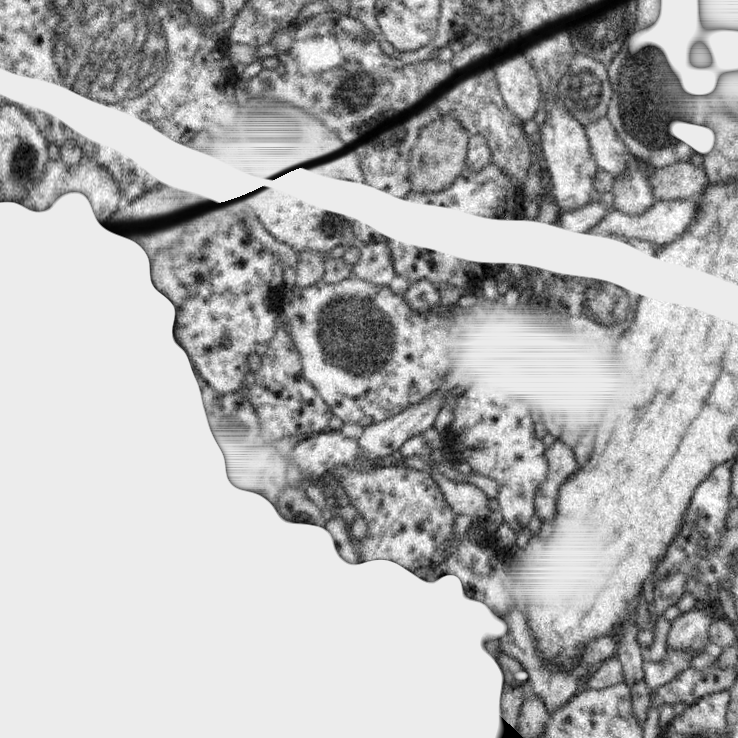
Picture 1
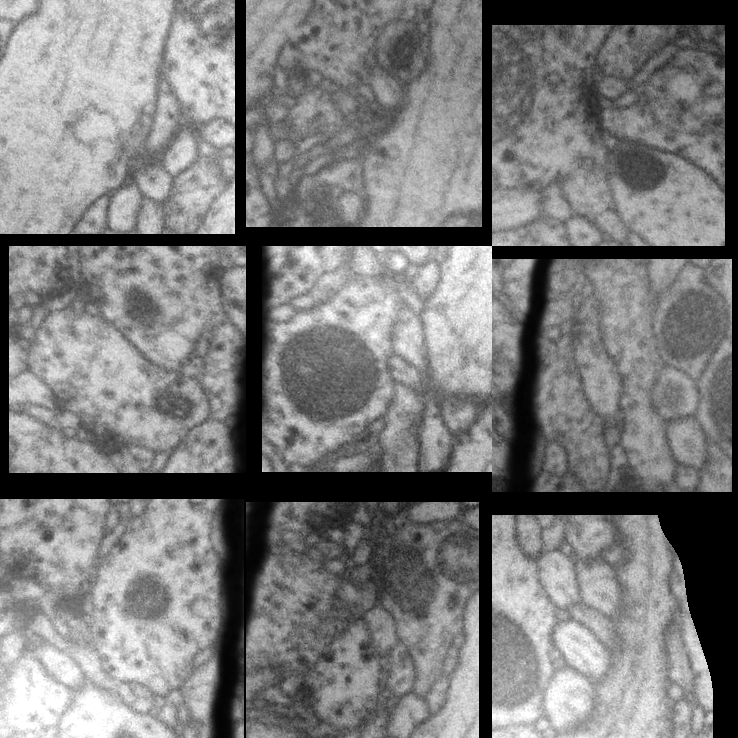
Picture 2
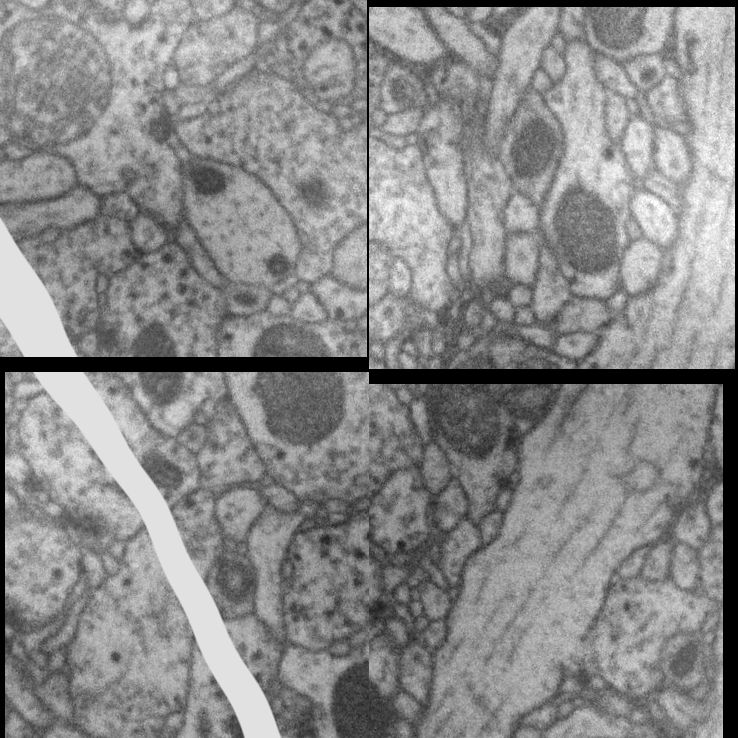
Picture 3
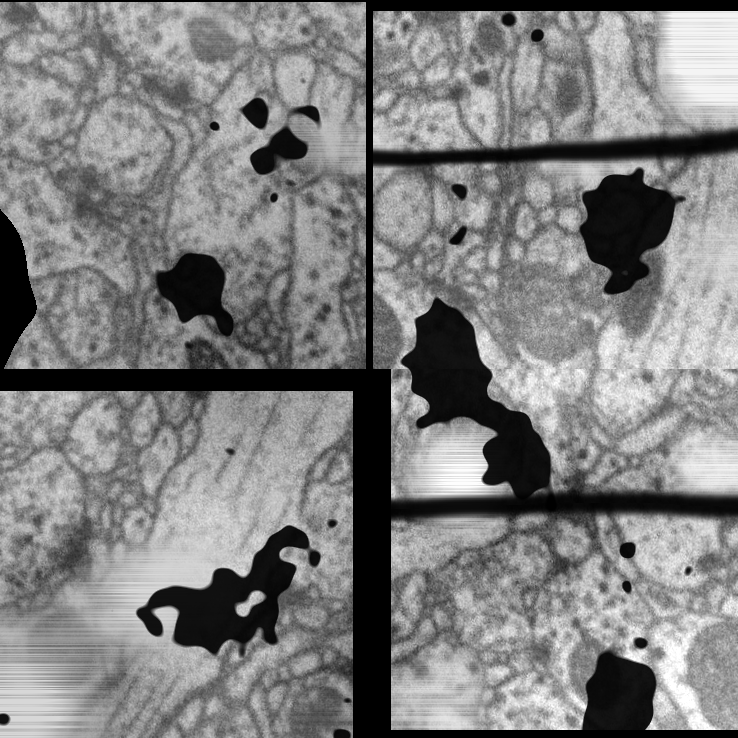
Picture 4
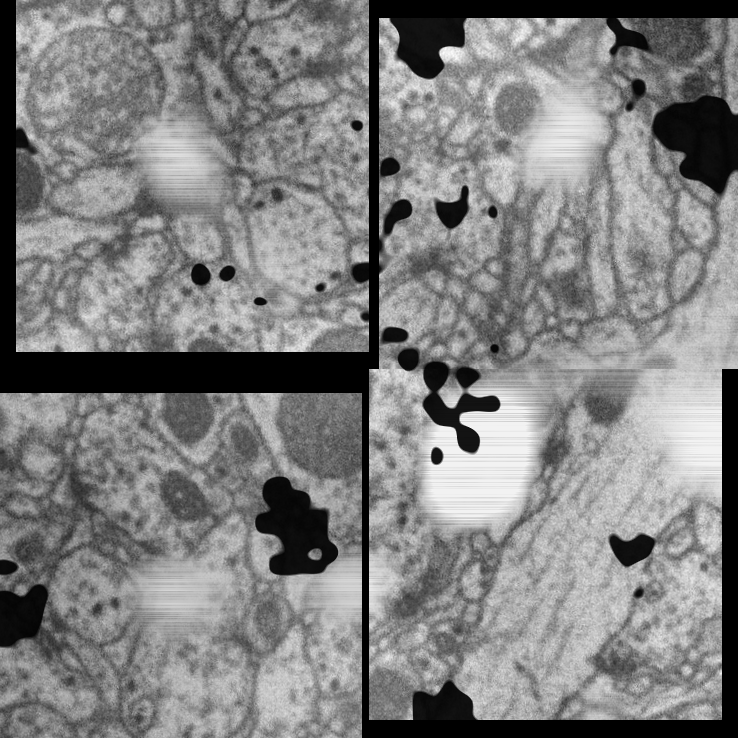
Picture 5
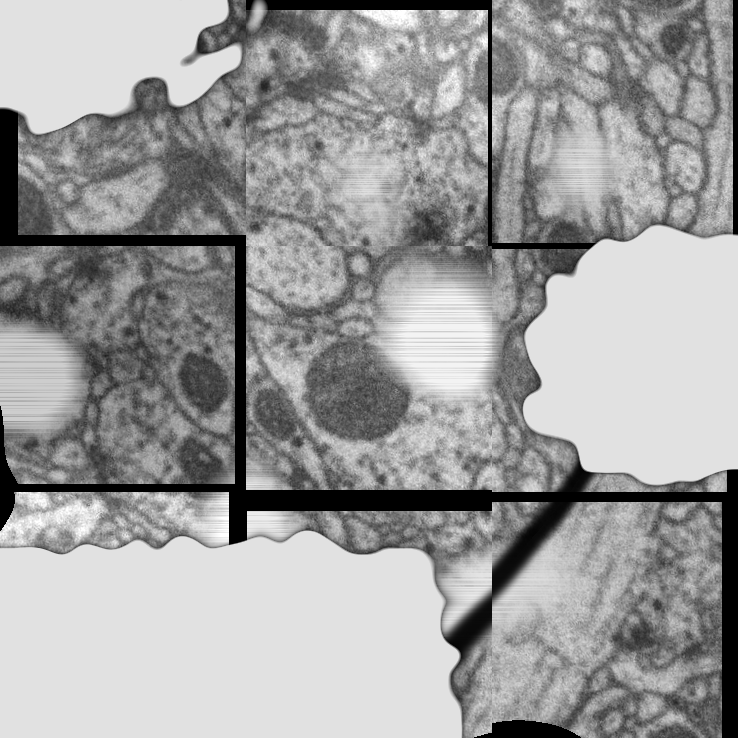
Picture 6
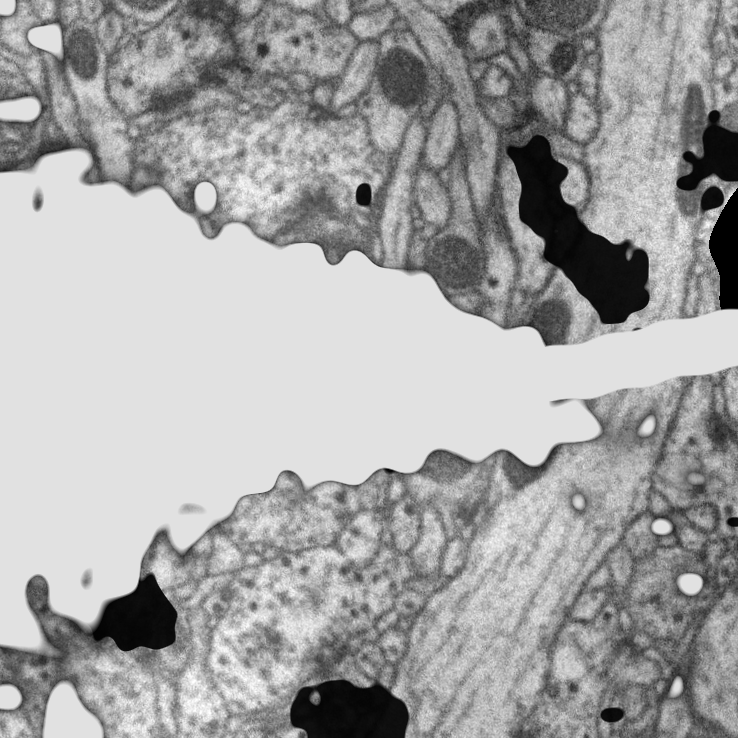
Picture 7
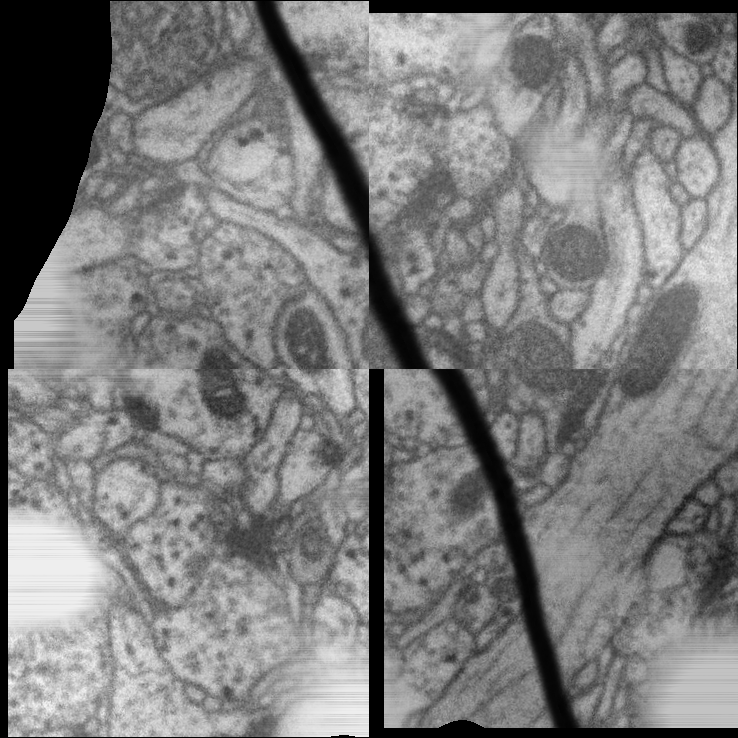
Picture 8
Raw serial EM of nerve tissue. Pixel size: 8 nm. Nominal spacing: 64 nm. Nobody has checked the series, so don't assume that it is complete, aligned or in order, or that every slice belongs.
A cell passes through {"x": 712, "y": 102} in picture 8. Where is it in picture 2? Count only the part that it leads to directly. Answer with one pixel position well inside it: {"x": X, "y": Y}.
{"x": 598, "y": 588}

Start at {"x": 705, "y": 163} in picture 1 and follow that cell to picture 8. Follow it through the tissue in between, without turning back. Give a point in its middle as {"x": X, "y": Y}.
{"x": 693, "y": 217}

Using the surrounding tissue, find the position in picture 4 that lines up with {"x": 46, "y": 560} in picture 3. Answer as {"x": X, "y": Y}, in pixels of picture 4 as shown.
{"x": 132, "y": 131}

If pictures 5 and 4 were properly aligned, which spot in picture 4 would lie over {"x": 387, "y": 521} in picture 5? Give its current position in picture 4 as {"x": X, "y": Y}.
{"x": 42, "y": 477}

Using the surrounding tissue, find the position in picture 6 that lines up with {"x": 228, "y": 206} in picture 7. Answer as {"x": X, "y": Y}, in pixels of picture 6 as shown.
{"x": 341, "y": 229}

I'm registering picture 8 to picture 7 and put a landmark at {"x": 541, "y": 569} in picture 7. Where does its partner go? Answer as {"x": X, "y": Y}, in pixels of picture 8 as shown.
{"x": 647, "y": 482}

